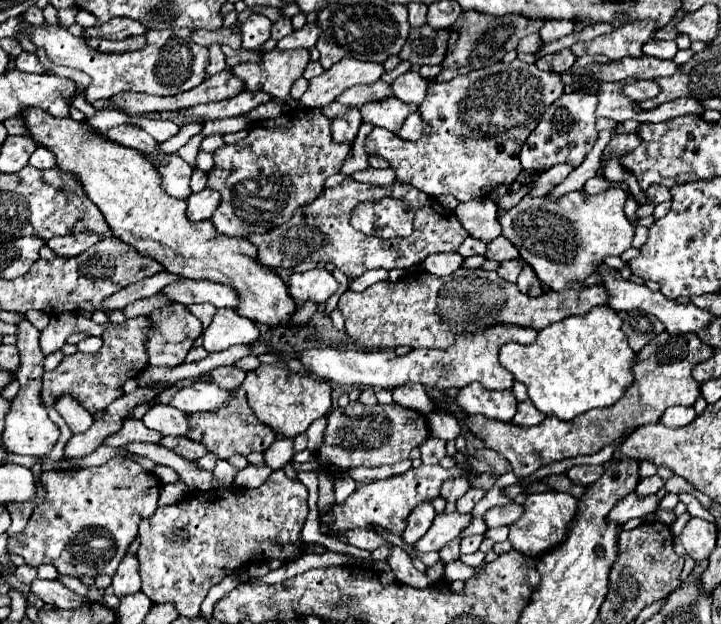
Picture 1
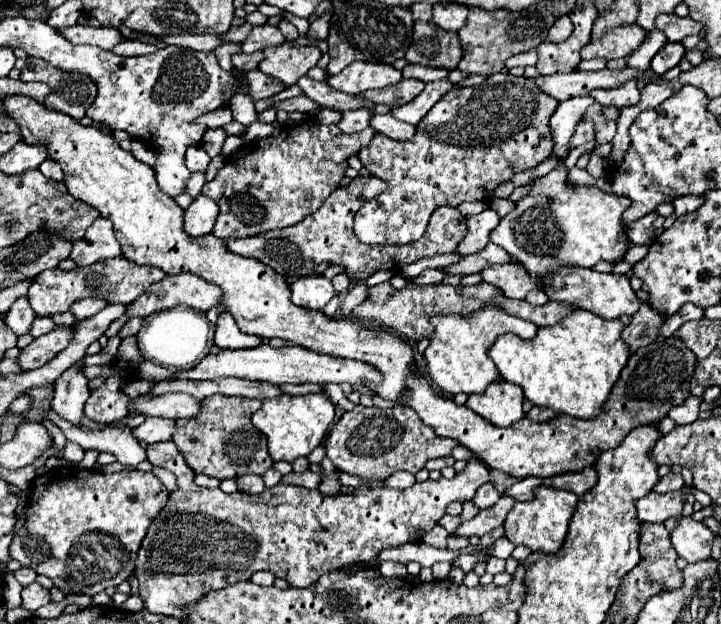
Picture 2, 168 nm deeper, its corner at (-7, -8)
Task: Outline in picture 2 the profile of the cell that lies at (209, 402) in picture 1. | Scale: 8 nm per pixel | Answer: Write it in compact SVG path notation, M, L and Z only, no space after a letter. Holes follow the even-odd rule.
M163 394L163 396L139 396L129 402L129 408L147 416L161 418L193 418L201 410L201 402L189 394Z

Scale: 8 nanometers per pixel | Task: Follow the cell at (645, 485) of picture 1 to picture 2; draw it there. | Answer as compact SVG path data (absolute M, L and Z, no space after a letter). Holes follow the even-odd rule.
M669 472L667 476L659 478L659 482L655 484L653 492L657 492L657 494L665 494L665 492L671 492L671 490L681 490L681 488L683 488L683 478L681 478L681 474L673 474L673 472Z

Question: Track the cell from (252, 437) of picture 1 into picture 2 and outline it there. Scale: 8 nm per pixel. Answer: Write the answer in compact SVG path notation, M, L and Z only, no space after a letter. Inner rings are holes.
M205 398L199 416L177 420L177 432L171 440L177 444L193 472L209 474L219 480L239 478L241 474L265 474L265 470L273 466L273 458L267 450L267 436L249 422L249 416L259 408L259 404L259 400L251 398Z

